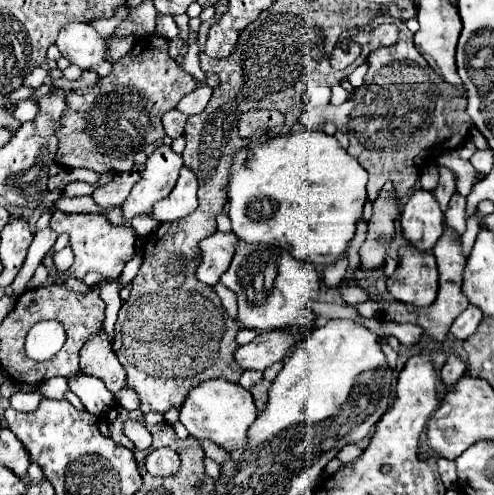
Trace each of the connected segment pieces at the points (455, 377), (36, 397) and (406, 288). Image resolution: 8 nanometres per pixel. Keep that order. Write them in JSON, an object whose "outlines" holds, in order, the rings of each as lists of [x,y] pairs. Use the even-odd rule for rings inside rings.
{"outlines":[[[[450,354],[444,368],[442,368],[442,382],[446,386],[452,386],[456,384],[462,376],[466,374],[466,362],[464,358],[460,358],[458,354]]],[[[18,388],[12,396],[10,396],[10,404],[14,410],[22,410],[22,412],[32,412],[36,410],[36,406],[40,404],[42,396],[38,392],[24,392],[22,388]]],[[[400,248],[400,264],[386,280],[388,292],[404,304],[418,308],[430,306],[438,292],[438,270],[432,252],[420,254],[412,248]]]]}

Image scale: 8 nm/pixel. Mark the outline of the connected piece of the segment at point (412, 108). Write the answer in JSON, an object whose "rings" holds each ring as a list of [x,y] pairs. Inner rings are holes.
{"rings":[[[396,22],[400,36],[398,42],[390,48],[378,48],[368,56],[368,72],[364,76],[364,86],[356,90],[354,98],[348,98],[340,106],[324,106],[324,108],[308,108],[300,123],[307,129],[320,130],[324,124],[332,122],[338,132],[344,132],[350,140],[348,154],[358,160],[358,164],[368,172],[368,200],[374,202],[378,198],[384,182],[394,182],[394,190],[398,198],[404,198],[408,190],[414,188],[420,176],[420,168],[428,162],[436,162],[440,154],[446,150],[458,148],[472,128],[472,118],[466,114],[466,100],[460,98],[460,88],[438,78],[430,66],[424,64],[424,58],[418,54],[412,42],[412,32],[404,22]]]}

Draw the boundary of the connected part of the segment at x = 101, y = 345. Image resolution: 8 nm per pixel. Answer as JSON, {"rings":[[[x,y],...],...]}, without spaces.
{"rings":[[[104,332],[96,334],[96,338],[92,338],[92,342],[86,342],[80,350],[80,368],[82,374],[104,380],[106,388],[112,394],[118,394],[126,388],[126,370],[112,352],[112,346]]]}

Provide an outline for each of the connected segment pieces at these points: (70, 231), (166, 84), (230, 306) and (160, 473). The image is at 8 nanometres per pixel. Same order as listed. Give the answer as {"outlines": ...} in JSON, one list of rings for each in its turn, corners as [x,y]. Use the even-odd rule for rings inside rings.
{"outlines":[[[[54,210],[52,220],[50,220],[50,228],[56,234],[68,234],[70,236],[70,248],[74,252],[74,266],[70,266],[66,272],[58,274],[58,268],[54,264],[54,250],[50,250],[44,258],[42,264],[48,268],[50,278],[56,280],[68,280],[68,278],[78,278],[88,286],[94,286],[102,280],[114,280],[116,276],[120,276],[124,264],[132,258],[134,254],[134,242],[136,242],[136,234],[134,228],[128,226],[114,226],[106,220],[104,214],[66,214],[60,210]]],[[[144,36],[122,56],[108,78],[88,90],[72,90],[66,100],[70,110],[56,130],[60,140],[56,162],[72,168],[88,168],[98,174],[126,172],[134,166],[134,154],[164,136],[162,114],[196,88],[196,80],[168,56],[168,40],[162,36]],[[126,110],[126,128],[124,128]]],[[[216,284],[214,290],[218,292],[218,296],[220,296],[220,300],[222,300],[222,306],[226,308],[228,316],[230,316],[232,320],[236,320],[236,318],[238,318],[238,306],[236,306],[236,296],[234,296],[234,292],[230,292],[230,290],[224,288],[222,284]]],[[[158,448],[152,450],[146,458],[146,470],[156,478],[170,478],[178,472],[180,458],[172,448]]]]}

